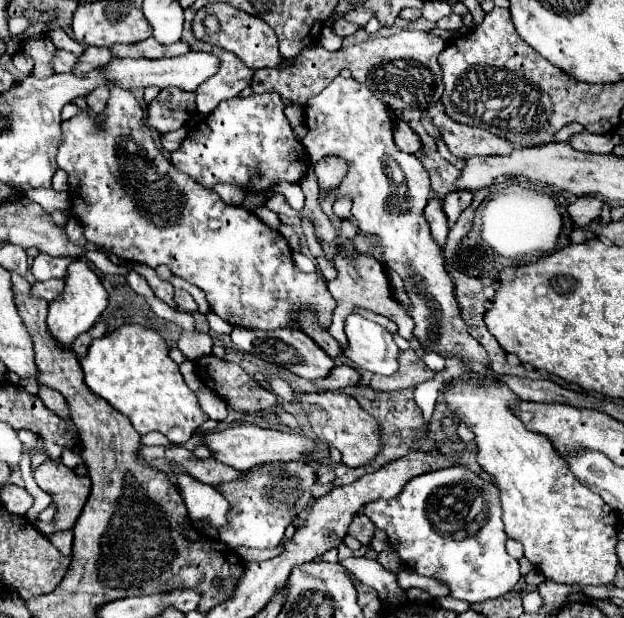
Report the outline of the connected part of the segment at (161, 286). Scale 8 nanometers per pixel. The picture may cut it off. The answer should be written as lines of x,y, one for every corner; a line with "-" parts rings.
134,262
134,264
132,264
132,270
136,270
138,274
142,274
142,276
146,278
146,282
148,282
148,286
154,290
156,298
160,298
160,300
166,302
168,306
176,308
176,302
174,302
174,288
172,288
170,282
160,280
160,278
156,276
156,272
154,272
152,268
144,266
144,264
136,264
136,262

